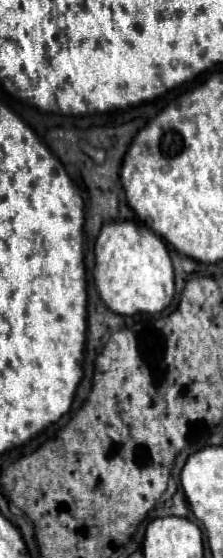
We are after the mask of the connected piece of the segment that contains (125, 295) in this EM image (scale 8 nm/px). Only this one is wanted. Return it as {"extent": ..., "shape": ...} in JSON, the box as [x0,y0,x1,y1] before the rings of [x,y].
{"extent":[93,221,175,315],"shape":[[[133,221],[109,223],[101,227],[95,241],[95,269],[93,269],[97,291],[107,305],[117,315],[135,313],[161,313],[173,299],[175,281],[173,265],[167,253],[167,245],[145,225]]]}

